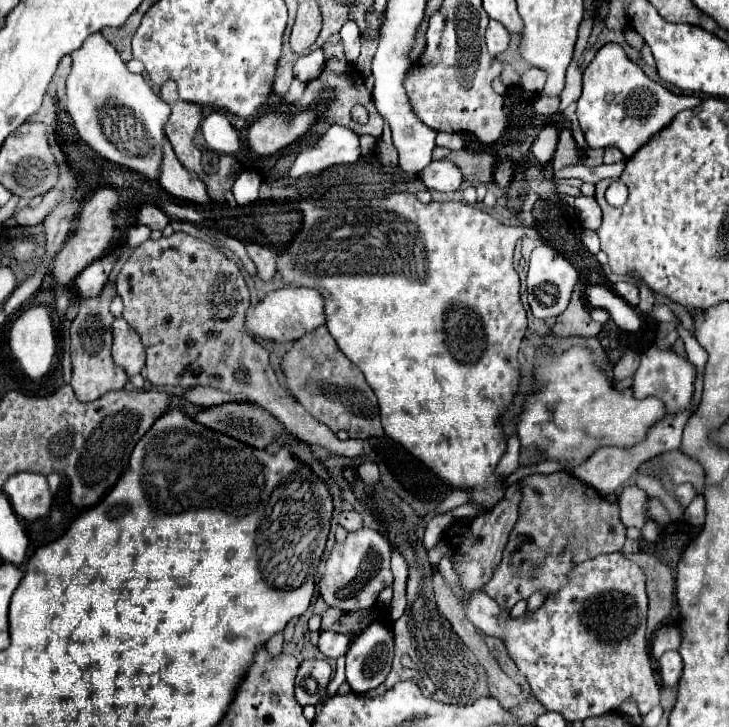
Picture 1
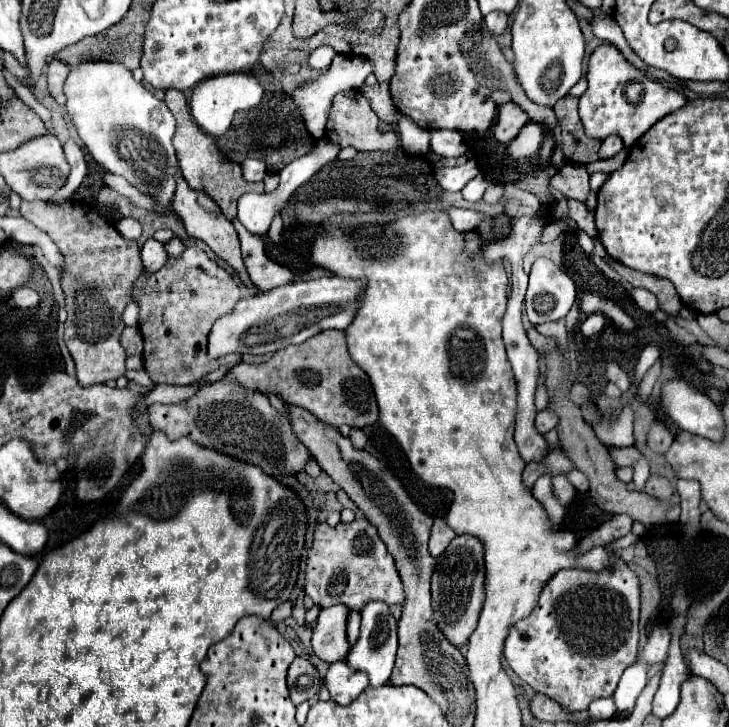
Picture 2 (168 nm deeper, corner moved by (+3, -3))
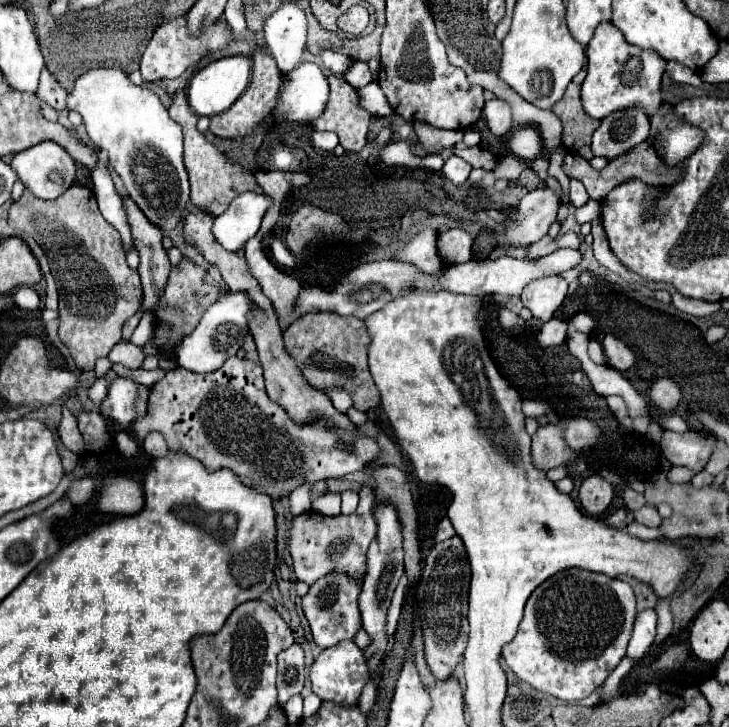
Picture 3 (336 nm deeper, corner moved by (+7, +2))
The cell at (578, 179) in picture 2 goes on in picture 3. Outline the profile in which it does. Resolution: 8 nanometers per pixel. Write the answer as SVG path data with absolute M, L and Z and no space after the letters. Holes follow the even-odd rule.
M574 178L570 180L568 198L570 198L570 202L572 202L572 206L574 206L574 208L580 208L580 206L584 206L584 204L590 200L590 196L588 196L588 192L586 192L584 184L582 184L580 180L574 180Z

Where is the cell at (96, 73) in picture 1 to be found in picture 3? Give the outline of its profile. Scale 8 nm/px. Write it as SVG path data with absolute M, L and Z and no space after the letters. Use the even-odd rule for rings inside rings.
M94 68L84 72L72 86L72 92L66 98L66 106L76 110L86 126L88 138L94 146L108 152L110 166L122 178L128 196L138 204L138 208L146 214L146 218L170 232L186 214L186 204L190 200L188 174L182 164L182 128L170 116L160 98L144 86L136 86L130 82L128 74L118 68Z

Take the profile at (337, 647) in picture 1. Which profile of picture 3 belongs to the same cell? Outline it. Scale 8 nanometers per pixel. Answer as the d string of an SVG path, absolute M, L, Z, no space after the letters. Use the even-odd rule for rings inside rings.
M328 574L328 578L322 578L320 582L316 582L316 586L310 586L310 592L302 600L302 608L310 624L314 642L322 650L342 640L354 638L356 630L360 628L360 612L358 612L358 602L356 602L360 590L362 590L362 584L352 582L344 574Z

